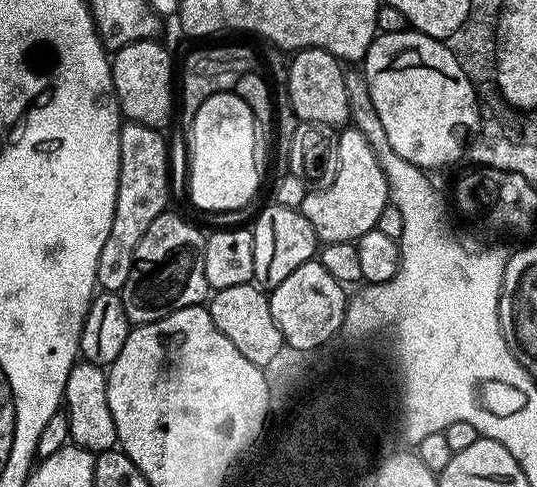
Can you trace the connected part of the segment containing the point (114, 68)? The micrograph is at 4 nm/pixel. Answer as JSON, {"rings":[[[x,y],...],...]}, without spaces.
{"rings":[[[155,38],[138,40],[118,49],[111,60],[111,77],[120,113],[130,123],[162,129],[163,123],[171,116],[173,72],[171,76],[170,54],[157,41]]]}

